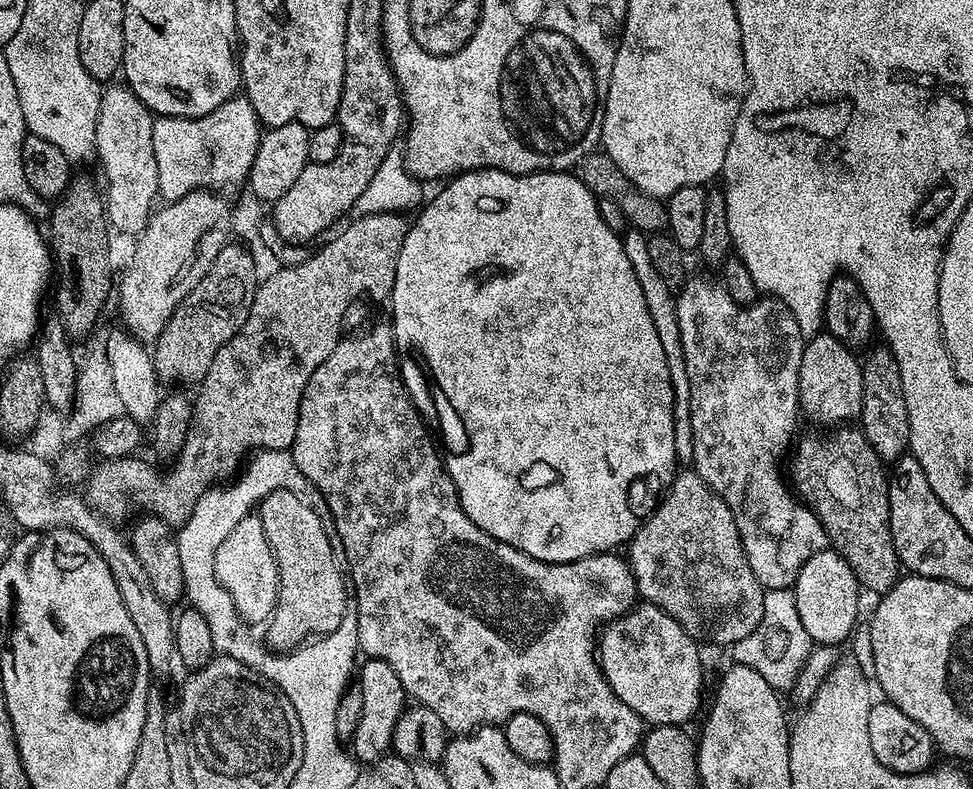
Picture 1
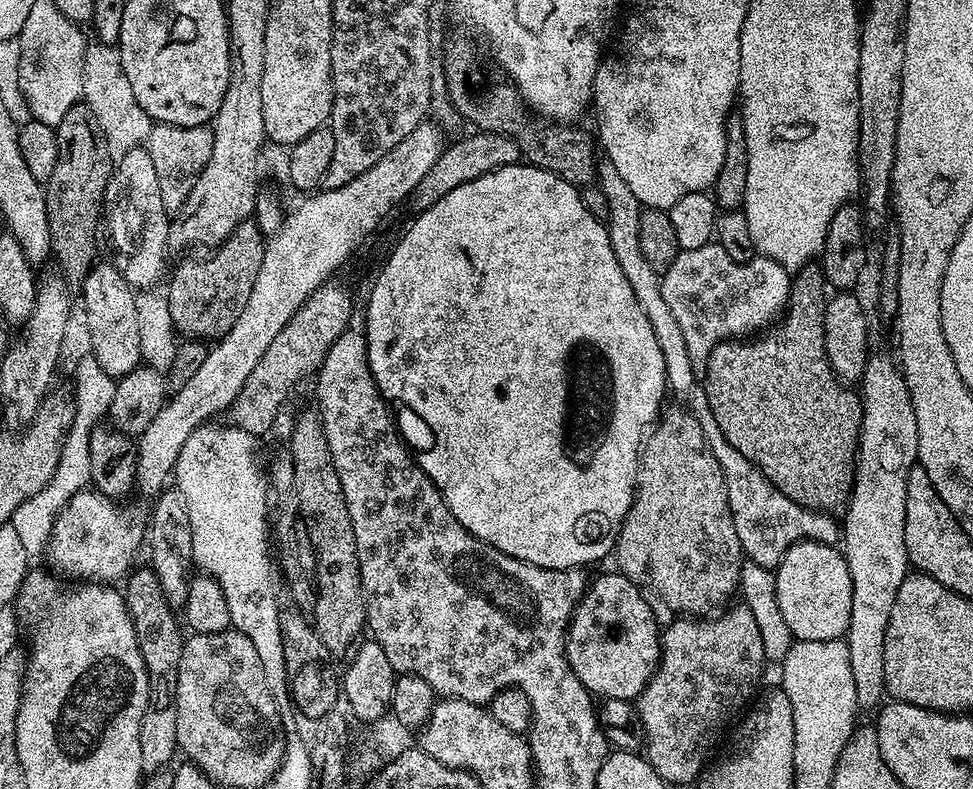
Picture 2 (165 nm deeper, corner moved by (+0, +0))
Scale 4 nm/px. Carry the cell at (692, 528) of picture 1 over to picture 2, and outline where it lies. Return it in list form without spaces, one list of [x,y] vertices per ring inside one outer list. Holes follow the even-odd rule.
[[[665,407],[654,427],[647,433],[640,453],[640,471],[632,505],[616,536],[615,556],[615,567],[626,578],[635,580],[649,593],[656,592],[657,598],[666,607],[688,618],[715,613],[737,595],[742,553],[738,530],[734,530],[724,471],[722,466],[718,466],[718,458],[714,458],[702,428],[687,407]]]

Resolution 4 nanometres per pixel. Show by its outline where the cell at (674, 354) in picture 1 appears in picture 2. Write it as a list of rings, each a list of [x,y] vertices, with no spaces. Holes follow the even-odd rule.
[[[607,162],[601,163],[598,168],[598,186],[602,194],[606,194],[606,203],[610,206],[610,218],[606,221],[610,246],[614,246],[614,258],[618,258],[618,266],[622,266],[622,274],[626,274],[626,282],[630,282],[630,290],[634,290],[634,298],[638,298],[638,306],[650,318],[650,326],[654,329],[654,338],[658,338],[658,347],[662,350],[662,362],[666,362],[667,391],[676,396],[687,397],[692,389],[697,387],[698,373],[690,362],[690,354],[686,351],[686,341],[682,329],[674,319],[670,306],[666,306],[666,298],[662,298],[660,285],[661,273],[646,262],[646,254],[642,254],[642,246],[638,242],[638,222],[642,206],[638,198],[626,186],[618,170]]]

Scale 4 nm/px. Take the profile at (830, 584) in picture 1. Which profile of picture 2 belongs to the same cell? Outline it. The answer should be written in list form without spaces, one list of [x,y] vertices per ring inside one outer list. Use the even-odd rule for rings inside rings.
[[[803,540],[800,544],[790,546],[790,550],[786,550],[782,562],[774,571],[778,610],[782,618],[786,618],[786,626],[790,626],[796,640],[838,640],[847,633],[850,622],[852,583],[850,570],[844,561],[844,553],[839,547],[822,544],[818,540]]]

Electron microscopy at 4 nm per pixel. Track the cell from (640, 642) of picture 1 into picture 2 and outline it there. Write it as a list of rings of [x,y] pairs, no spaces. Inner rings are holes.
[[[619,570],[611,571],[602,573],[597,580],[595,577],[589,583],[584,597],[572,611],[572,620],[568,623],[568,639],[564,641],[564,652],[578,682],[582,682],[582,686],[586,686],[586,690],[591,692],[593,697],[635,701],[650,682],[656,667],[660,665],[662,628],[661,625],[656,625],[656,616],[648,605],[649,597],[642,591],[641,585],[626,578]]]

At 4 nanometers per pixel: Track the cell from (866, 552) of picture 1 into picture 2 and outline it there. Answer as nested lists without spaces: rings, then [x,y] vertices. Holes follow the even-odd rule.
[[[809,266],[795,273],[792,281],[792,295],[789,296],[788,303],[779,319],[767,330],[753,335],[751,338],[733,338],[720,343],[713,350],[711,358],[708,359],[708,365],[704,367],[702,386],[706,390],[706,398],[710,402],[714,422],[718,422],[718,430],[722,430],[726,442],[730,442],[730,446],[734,446],[734,450],[738,450],[738,454],[742,454],[742,458],[751,460],[756,465],[756,469],[779,492],[786,494],[786,498],[798,502],[798,506],[811,508],[813,512],[832,514],[843,509],[848,503],[849,496],[852,495],[852,479],[856,476],[856,448],[860,444],[860,420],[864,416],[864,402],[855,387],[849,386],[845,381],[838,379],[826,358],[826,346],[824,345],[826,295],[824,296],[824,288],[826,289],[826,281],[824,273],[819,267]]]

